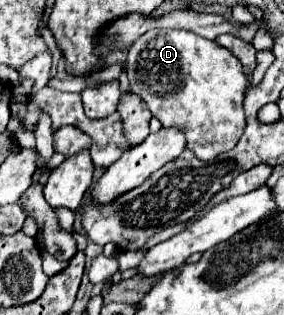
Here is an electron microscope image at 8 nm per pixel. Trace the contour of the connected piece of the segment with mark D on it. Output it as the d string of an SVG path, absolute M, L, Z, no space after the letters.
M151 29L133 43L127 57L127 75L131 93L147 103L151 115L159 119L163 127L177 127L185 131L185 149L193 151L197 159L215 159L217 155L231 151L237 145L237 139L241 139L245 129L243 97L249 81L239 59L215 41L185 29Z

